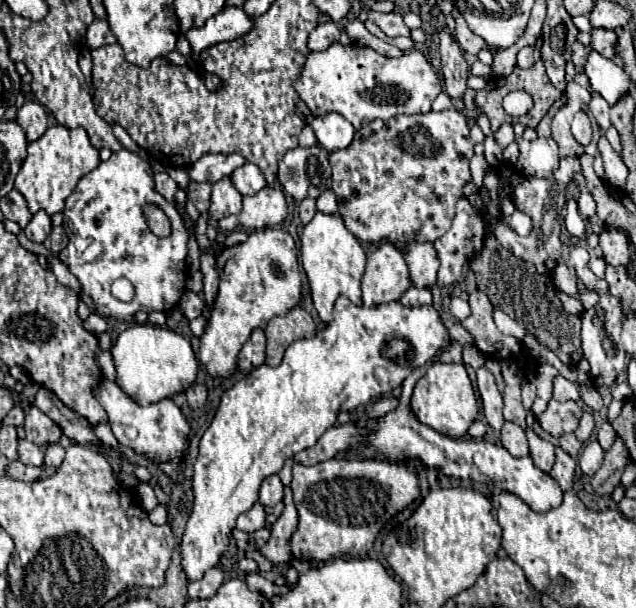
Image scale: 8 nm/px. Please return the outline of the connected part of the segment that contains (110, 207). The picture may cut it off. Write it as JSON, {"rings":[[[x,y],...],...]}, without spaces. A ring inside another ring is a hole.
{"rings":[[[127,149],[113,153],[97,169],[79,179],[63,215],[69,245],[59,253],[59,259],[79,279],[83,293],[93,299],[95,311],[101,317],[135,323],[133,317],[141,309],[147,313],[169,313],[177,305],[187,281],[185,257],[189,235],[175,205],[155,191],[153,171],[147,161]],[[145,203],[155,203],[167,213],[171,219],[169,237],[159,239],[151,233],[143,215]],[[120,278],[129,279],[135,287],[135,297],[129,303],[115,299],[111,293],[111,283]]]}

